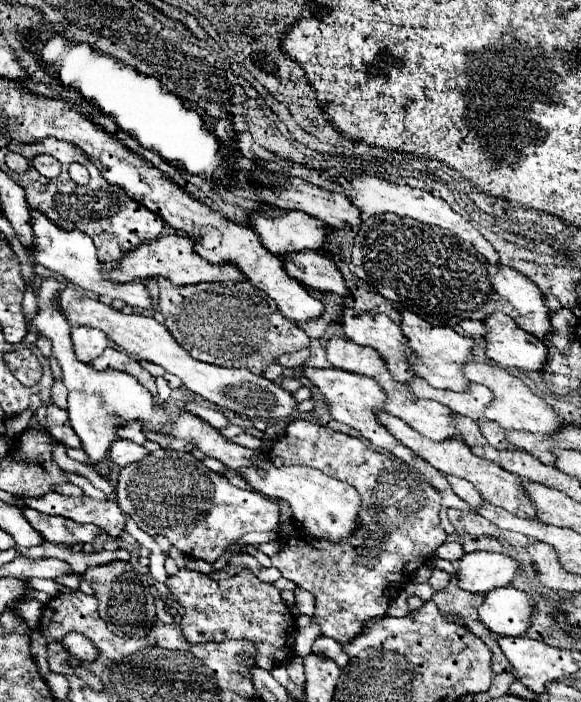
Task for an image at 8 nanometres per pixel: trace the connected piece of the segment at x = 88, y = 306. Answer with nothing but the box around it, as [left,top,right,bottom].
[57,288,295,420]

